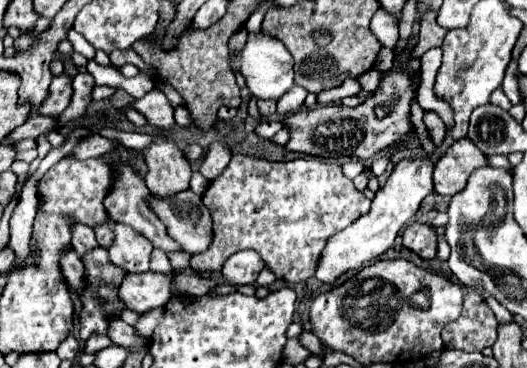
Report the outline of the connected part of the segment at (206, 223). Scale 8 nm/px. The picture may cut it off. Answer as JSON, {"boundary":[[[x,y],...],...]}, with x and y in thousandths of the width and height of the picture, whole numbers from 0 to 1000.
{"boundary":[[[364,516],[334,527],[326,543],[285,538],[285,565],[311,603],[319,636],[361,690],[387,685],[402,663],[402,598],[380,533]]]}

